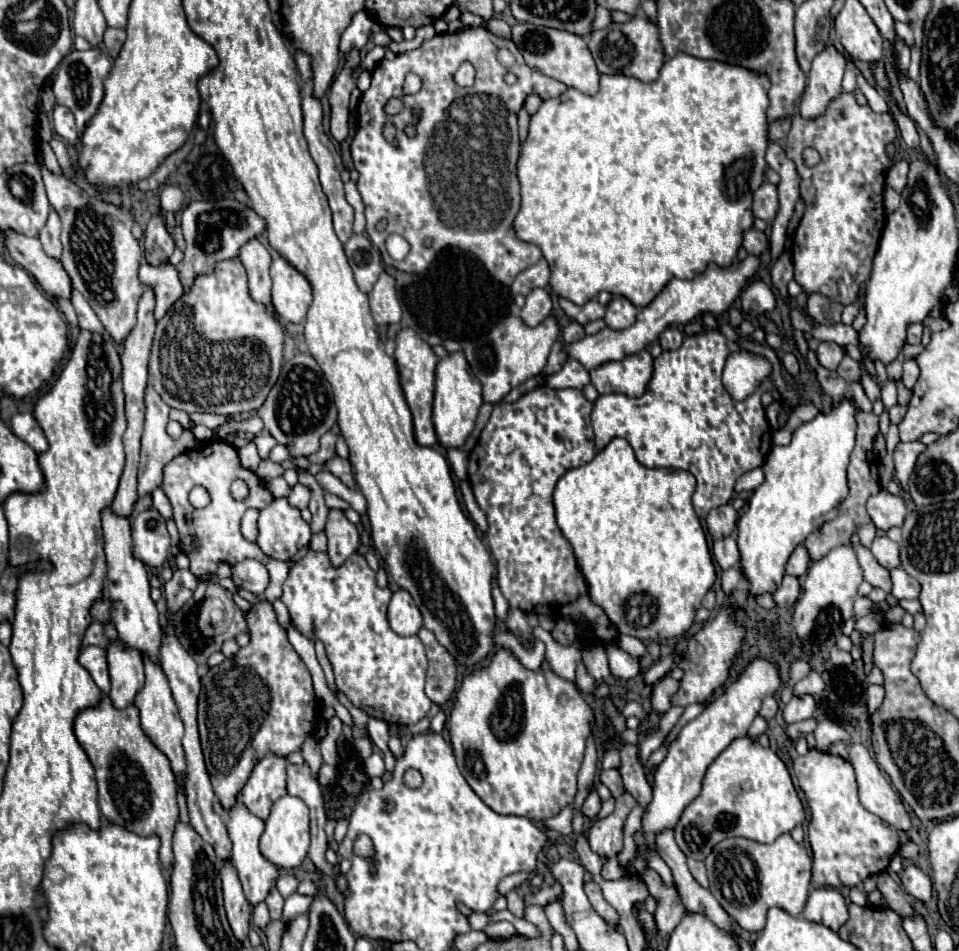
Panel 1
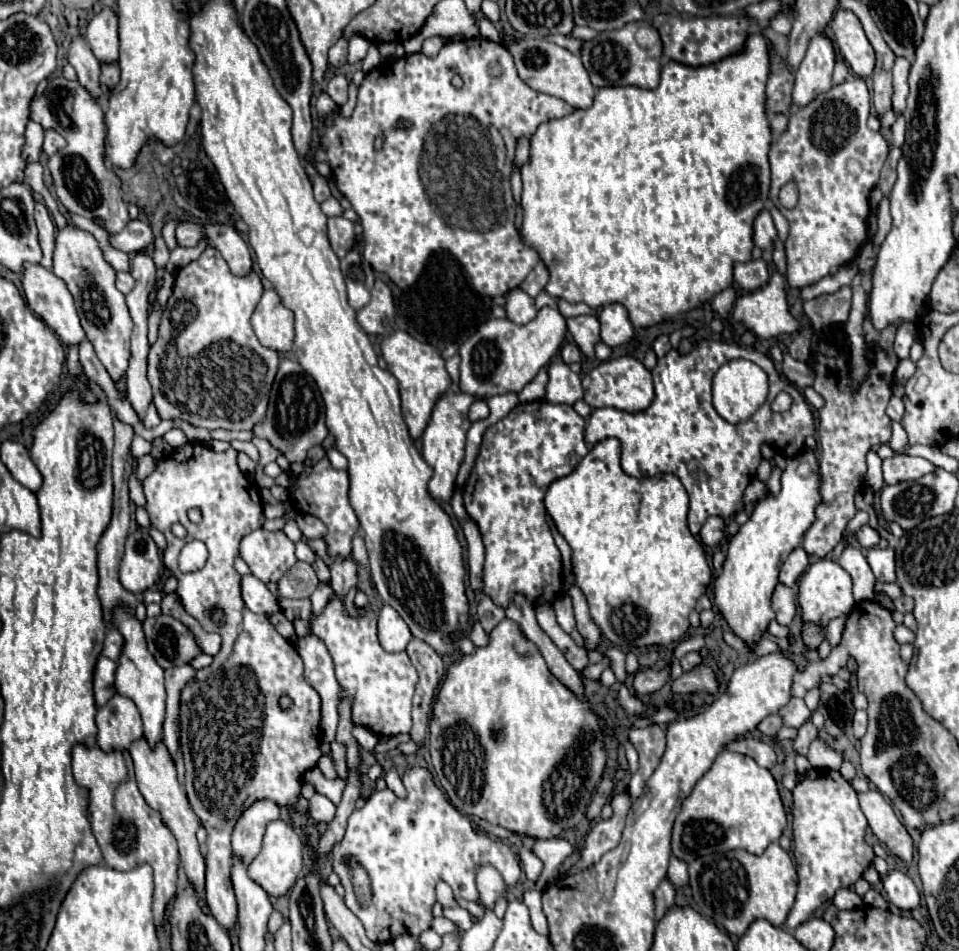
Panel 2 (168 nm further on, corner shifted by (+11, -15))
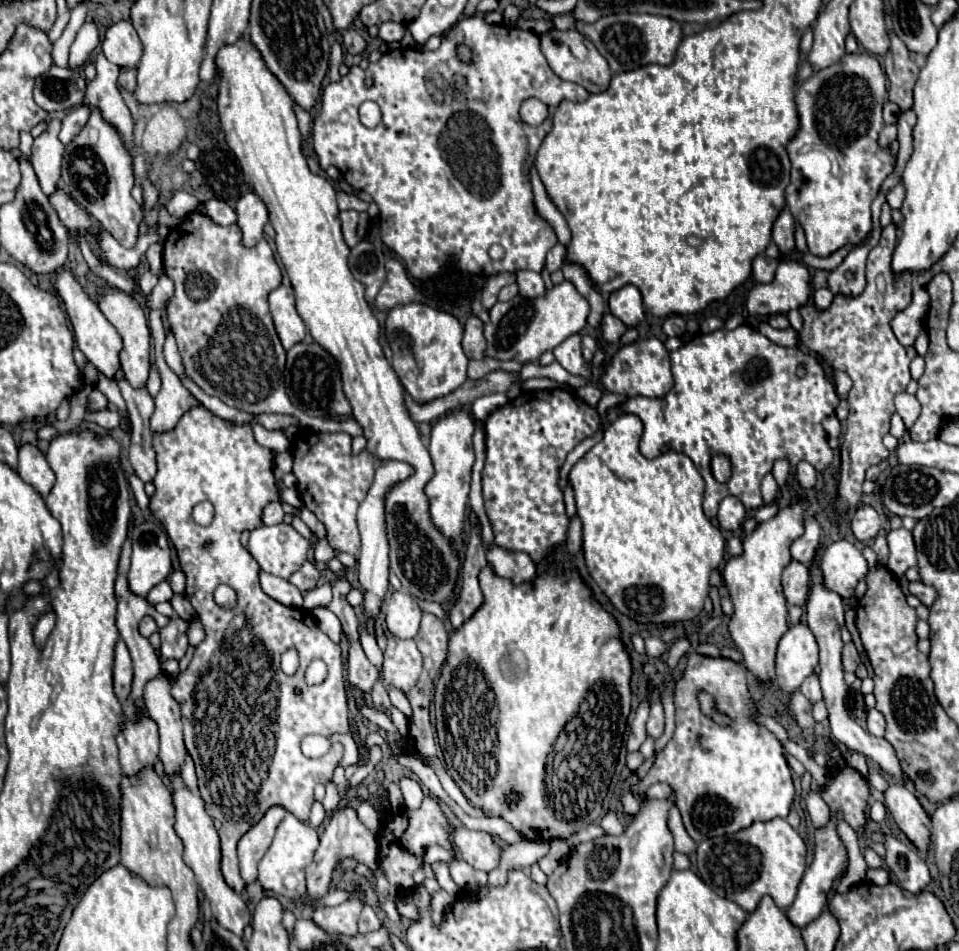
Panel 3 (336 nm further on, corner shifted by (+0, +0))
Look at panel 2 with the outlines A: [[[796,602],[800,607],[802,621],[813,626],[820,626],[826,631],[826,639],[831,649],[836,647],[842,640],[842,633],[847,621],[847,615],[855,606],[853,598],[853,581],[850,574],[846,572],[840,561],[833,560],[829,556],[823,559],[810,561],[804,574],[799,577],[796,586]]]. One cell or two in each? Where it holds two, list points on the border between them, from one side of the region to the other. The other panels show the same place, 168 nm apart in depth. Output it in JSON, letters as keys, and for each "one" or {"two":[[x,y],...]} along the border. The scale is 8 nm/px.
{"A":{"two":[[846,615],[842,614],[834,618],[827,625],[827,630]]}}

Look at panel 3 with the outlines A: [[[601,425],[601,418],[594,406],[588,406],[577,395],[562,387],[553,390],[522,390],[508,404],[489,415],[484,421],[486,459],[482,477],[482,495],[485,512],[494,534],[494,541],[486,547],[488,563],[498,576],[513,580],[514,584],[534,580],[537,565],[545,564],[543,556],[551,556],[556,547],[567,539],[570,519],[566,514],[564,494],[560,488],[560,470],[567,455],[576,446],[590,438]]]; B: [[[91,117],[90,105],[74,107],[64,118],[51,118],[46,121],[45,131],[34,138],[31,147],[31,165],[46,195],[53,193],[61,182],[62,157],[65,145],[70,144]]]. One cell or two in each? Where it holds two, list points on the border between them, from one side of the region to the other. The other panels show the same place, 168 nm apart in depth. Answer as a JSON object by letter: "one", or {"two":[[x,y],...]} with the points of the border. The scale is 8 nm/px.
{"A":{"two":[[494,541],[512,551],[525,551],[536,565]]},"B":{"two":[[62,120],[57,136],[64,145]]}}

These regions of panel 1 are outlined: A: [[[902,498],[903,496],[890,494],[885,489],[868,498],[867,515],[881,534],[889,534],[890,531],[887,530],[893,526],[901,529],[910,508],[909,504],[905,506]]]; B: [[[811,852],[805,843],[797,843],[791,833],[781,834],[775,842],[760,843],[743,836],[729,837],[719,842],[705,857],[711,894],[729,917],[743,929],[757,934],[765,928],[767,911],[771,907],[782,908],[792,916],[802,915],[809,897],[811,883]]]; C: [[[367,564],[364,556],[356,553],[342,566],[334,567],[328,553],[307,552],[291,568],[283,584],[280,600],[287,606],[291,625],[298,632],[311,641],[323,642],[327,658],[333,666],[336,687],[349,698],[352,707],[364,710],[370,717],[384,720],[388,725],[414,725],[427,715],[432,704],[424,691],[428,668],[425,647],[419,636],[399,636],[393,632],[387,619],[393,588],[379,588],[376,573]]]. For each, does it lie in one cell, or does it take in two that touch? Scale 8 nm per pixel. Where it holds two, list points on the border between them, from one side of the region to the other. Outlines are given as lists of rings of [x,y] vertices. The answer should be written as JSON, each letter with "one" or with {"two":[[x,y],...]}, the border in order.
{"A":"one","B":"one","C":"one"}

